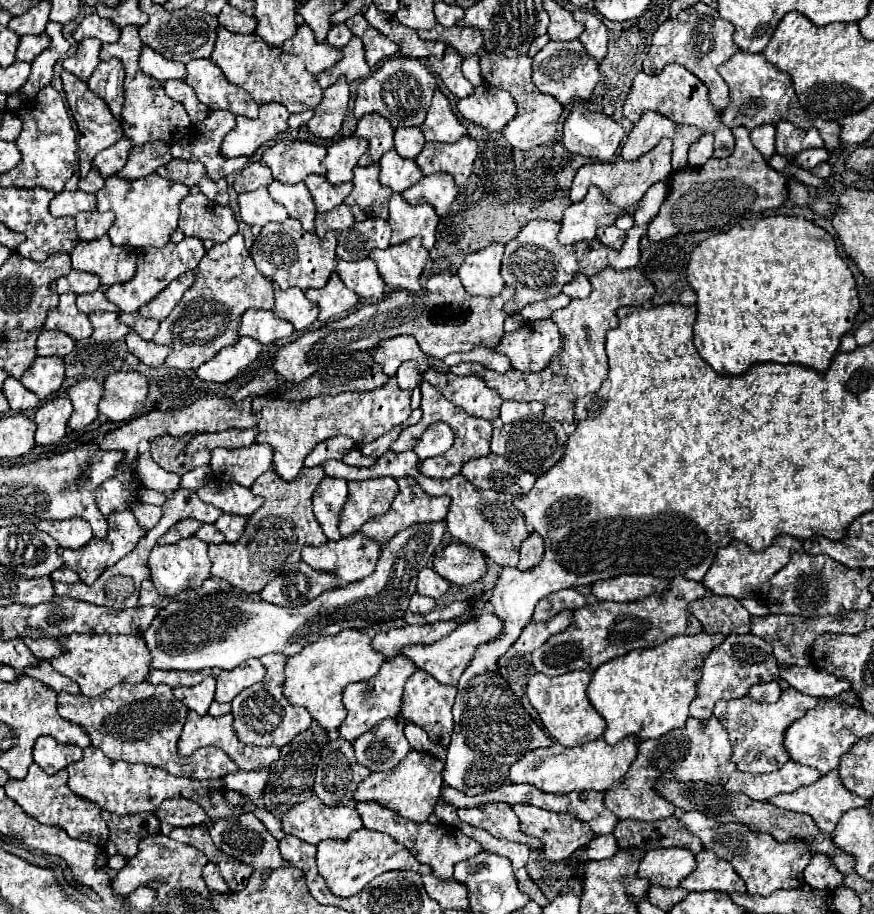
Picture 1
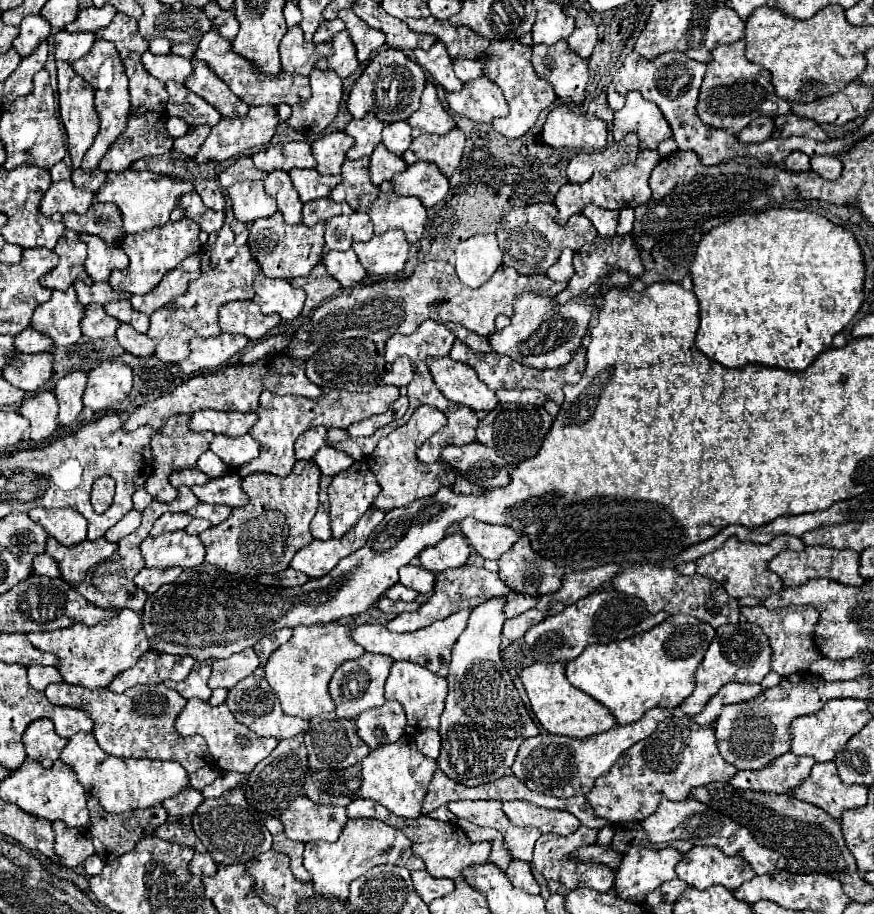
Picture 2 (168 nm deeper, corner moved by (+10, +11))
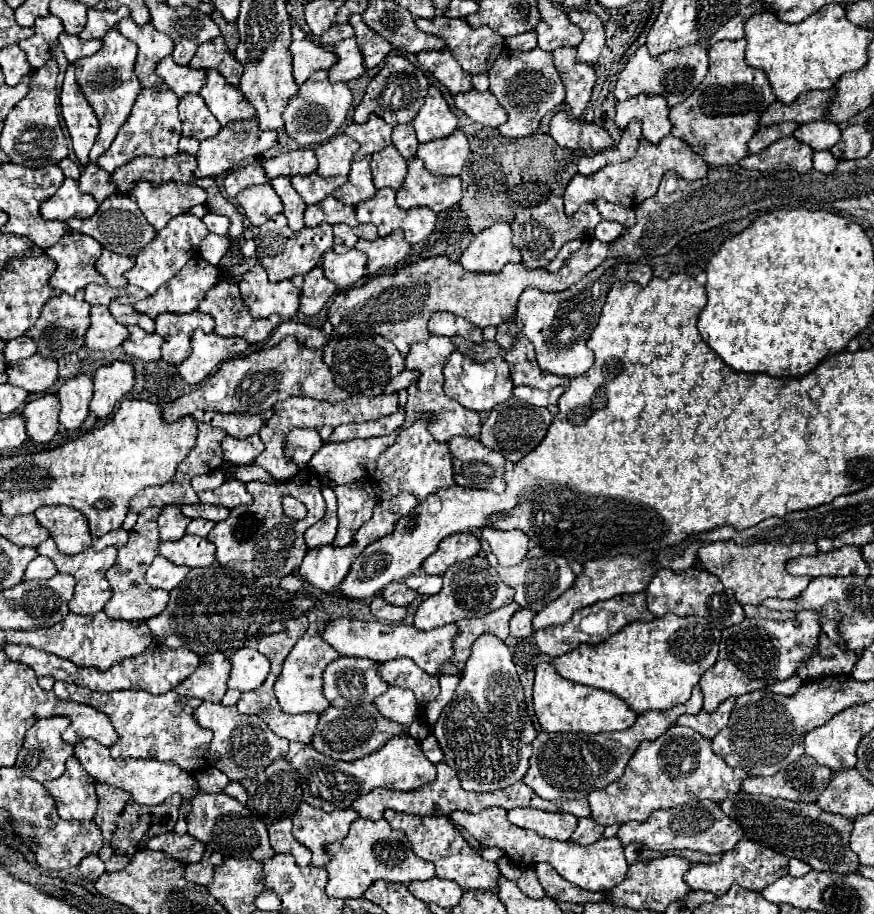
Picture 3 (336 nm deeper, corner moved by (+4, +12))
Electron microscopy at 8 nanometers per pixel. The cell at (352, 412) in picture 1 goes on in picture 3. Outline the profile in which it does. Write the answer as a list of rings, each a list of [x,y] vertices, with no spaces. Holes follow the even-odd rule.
[[[380,394],[374,398],[368,396],[350,396],[346,400],[340,402],[322,402],[322,400],[314,400],[314,398],[288,398],[284,402],[278,402],[274,406],[274,416],[266,422],[266,426],[260,430],[260,438],[264,442],[264,452],[256,458],[254,464],[262,466],[264,470],[268,470],[268,474],[272,474],[272,478],[276,480],[288,480],[292,476],[298,474],[298,466],[288,462],[284,458],[284,438],[288,436],[288,430],[294,428],[322,428],[322,426],[340,426],[340,424],[352,424],[352,422],[368,422],[368,420],[378,420],[382,416],[390,416],[398,410],[398,396],[396,394]]]

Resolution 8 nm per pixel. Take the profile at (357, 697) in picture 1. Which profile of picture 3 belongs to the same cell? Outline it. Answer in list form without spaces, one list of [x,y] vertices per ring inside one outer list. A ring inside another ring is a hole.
[[[336,658],[326,666],[322,678],[322,694],[334,708],[368,704],[388,690],[388,684],[376,674],[376,662],[366,658]]]

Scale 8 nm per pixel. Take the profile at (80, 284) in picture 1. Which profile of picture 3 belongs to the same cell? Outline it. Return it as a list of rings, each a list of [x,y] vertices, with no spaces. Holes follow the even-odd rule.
[[[66,230],[62,240],[44,250],[44,254],[56,262],[56,272],[50,276],[52,288],[74,294],[90,282],[104,284],[104,278],[94,268],[102,254],[102,246],[94,238]]]

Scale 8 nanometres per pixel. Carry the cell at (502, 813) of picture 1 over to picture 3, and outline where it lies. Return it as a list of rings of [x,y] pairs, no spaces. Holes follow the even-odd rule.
[[[488,808],[480,814],[468,814],[468,812],[452,812],[450,820],[458,826],[462,826],[470,838],[474,838],[480,848],[500,848],[514,864],[520,866],[534,866],[538,862],[550,862],[552,868],[574,886],[580,886],[590,892],[606,892],[612,890],[620,880],[624,880],[628,864],[624,860],[624,850],[620,846],[618,838],[600,838],[594,844],[580,846],[572,840],[558,842],[538,836],[536,832],[512,826],[506,818],[506,810],[502,808]]]

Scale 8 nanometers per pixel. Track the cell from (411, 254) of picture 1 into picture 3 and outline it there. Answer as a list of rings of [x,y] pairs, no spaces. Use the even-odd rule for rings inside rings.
[[[394,230],[390,236],[378,238],[374,242],[368,242],[368,240],[356,242],[356,250],[366,252],[366,256],[368,256],[368,262],[366,262],[368,272],[378,274],[380,270],[394,268],[396,262],[400,262],[408,254],[410,244],[404,240],[402,230]]]

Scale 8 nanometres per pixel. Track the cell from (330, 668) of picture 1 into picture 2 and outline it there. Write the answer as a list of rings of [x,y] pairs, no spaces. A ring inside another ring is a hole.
[[[338,621],[322,627],[298,625],[288,643],[280,645],[266,663],[266,681],[278,695],[282,711],[286,715],[296,715],[302,719],[312,719],[320,713],[334,711],[334,701],[328,695],[328,683],[332,673],[344,661],[358,659],[364,649],[350,637],[350,627]]]

